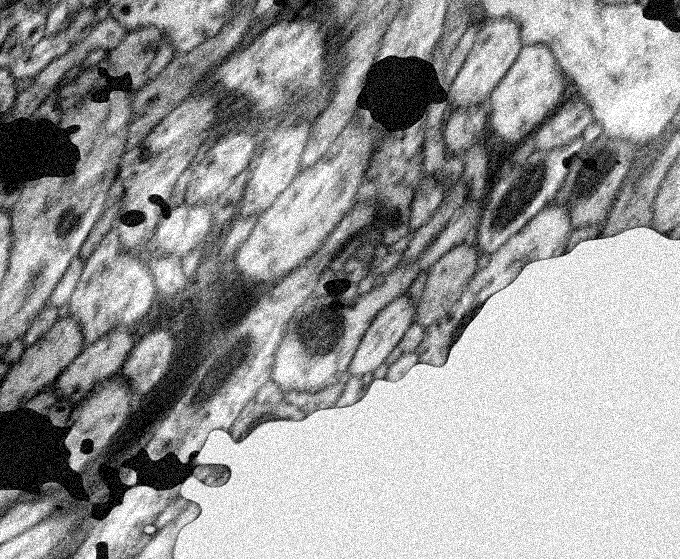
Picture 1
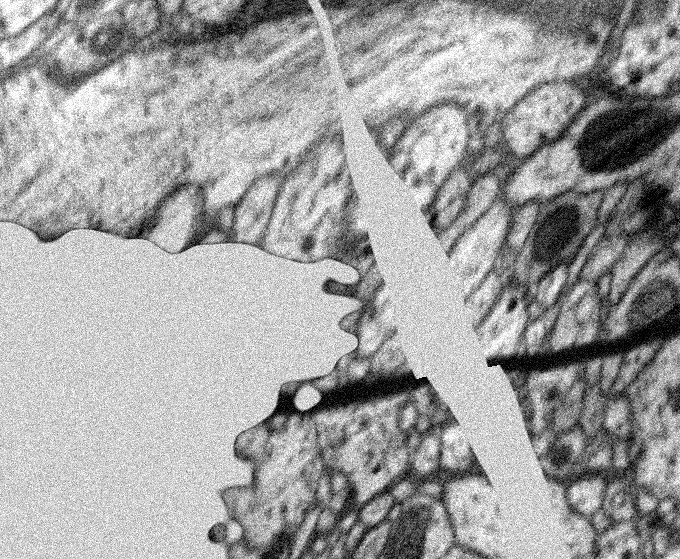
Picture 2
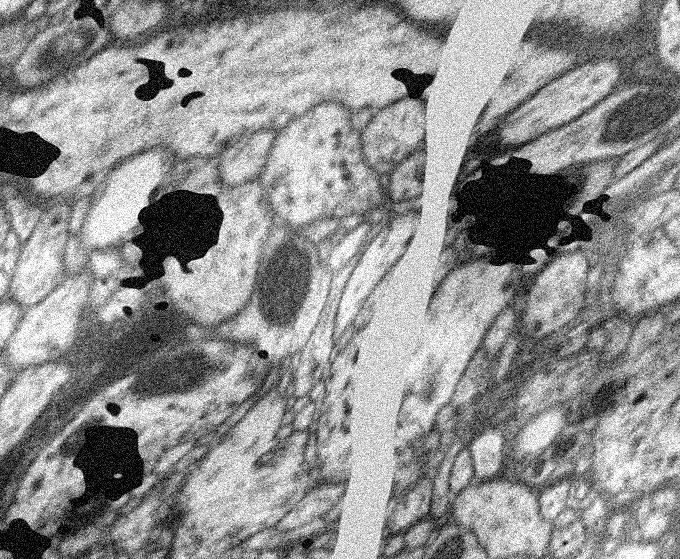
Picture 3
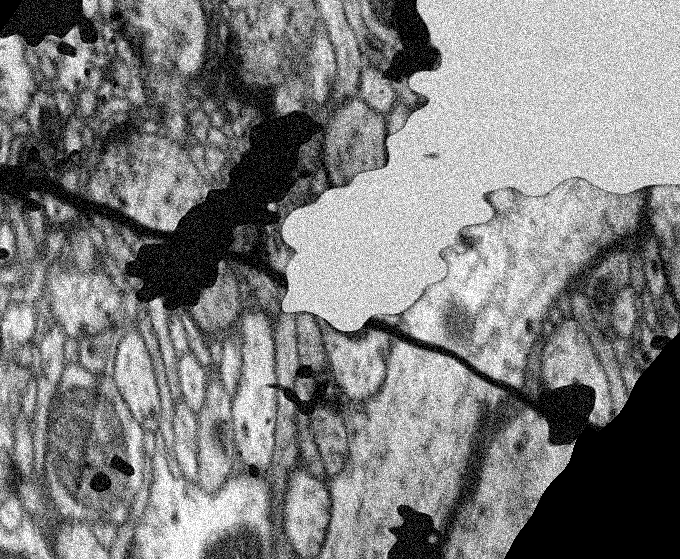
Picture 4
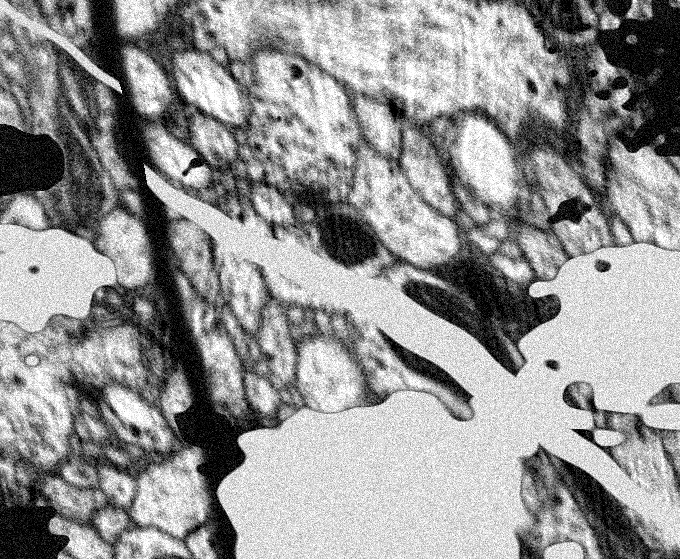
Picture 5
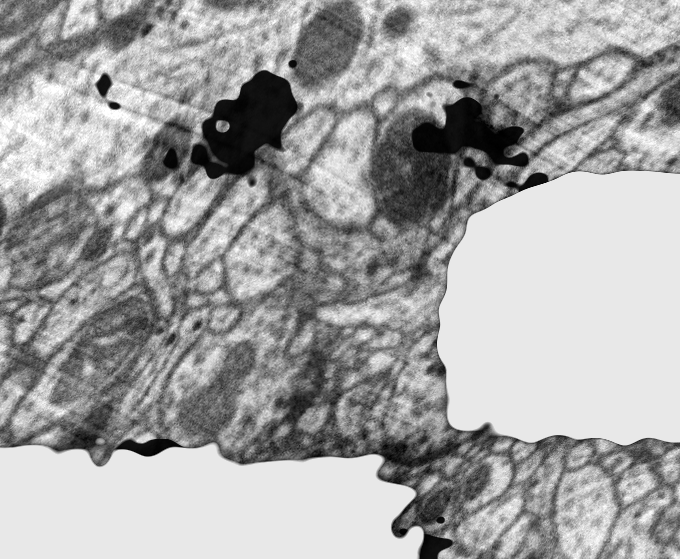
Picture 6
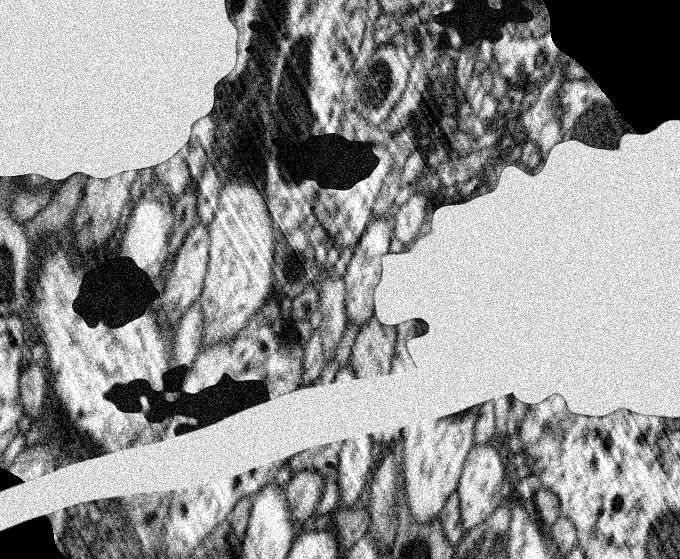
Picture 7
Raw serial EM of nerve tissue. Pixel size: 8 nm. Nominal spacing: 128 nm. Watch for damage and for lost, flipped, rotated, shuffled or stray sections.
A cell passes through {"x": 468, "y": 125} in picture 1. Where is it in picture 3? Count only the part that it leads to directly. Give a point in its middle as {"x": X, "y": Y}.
{"x": 414, "y": 177}

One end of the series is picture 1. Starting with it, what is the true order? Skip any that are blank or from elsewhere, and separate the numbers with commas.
1, 7, 5, 3, 2, 4, 6

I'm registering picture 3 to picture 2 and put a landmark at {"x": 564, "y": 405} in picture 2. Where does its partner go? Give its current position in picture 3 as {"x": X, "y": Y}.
{"x": 549, "y": 418}

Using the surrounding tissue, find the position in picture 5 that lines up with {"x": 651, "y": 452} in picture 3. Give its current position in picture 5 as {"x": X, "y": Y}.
{"x": 5, "y": 430}

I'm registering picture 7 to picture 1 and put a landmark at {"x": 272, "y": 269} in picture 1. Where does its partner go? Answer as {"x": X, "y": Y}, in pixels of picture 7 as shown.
{"x": 254, "y": 225}

